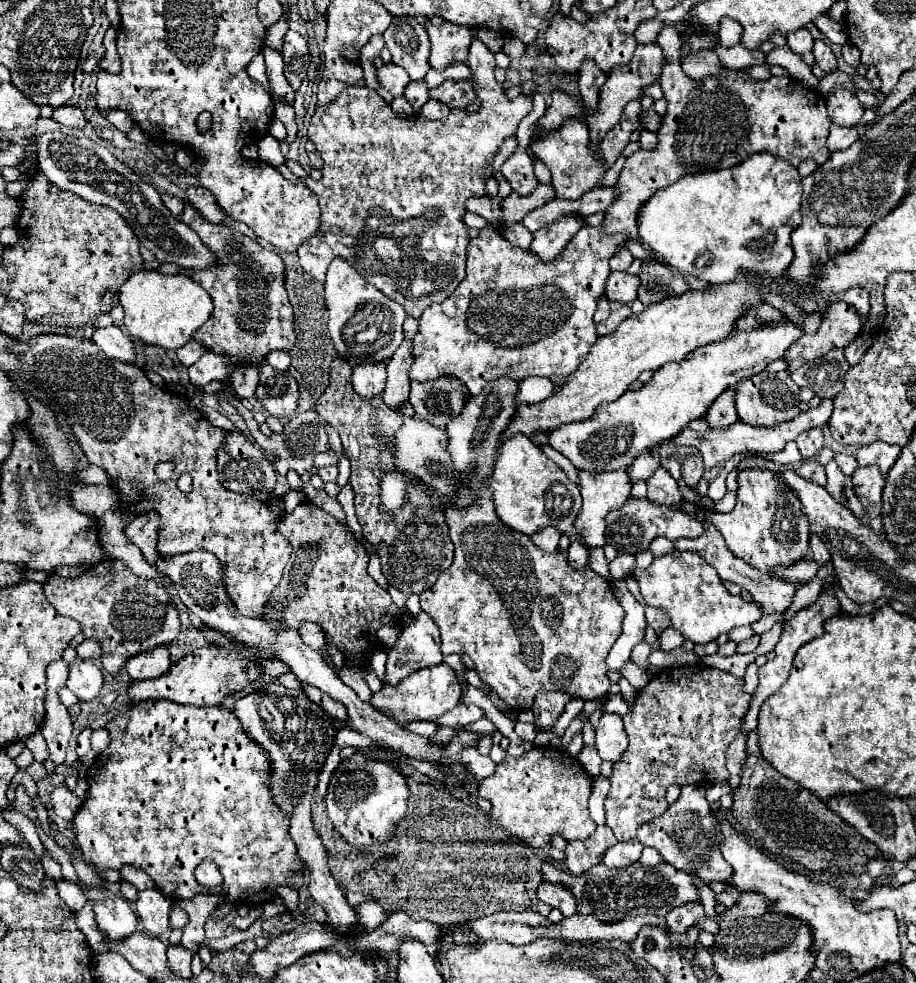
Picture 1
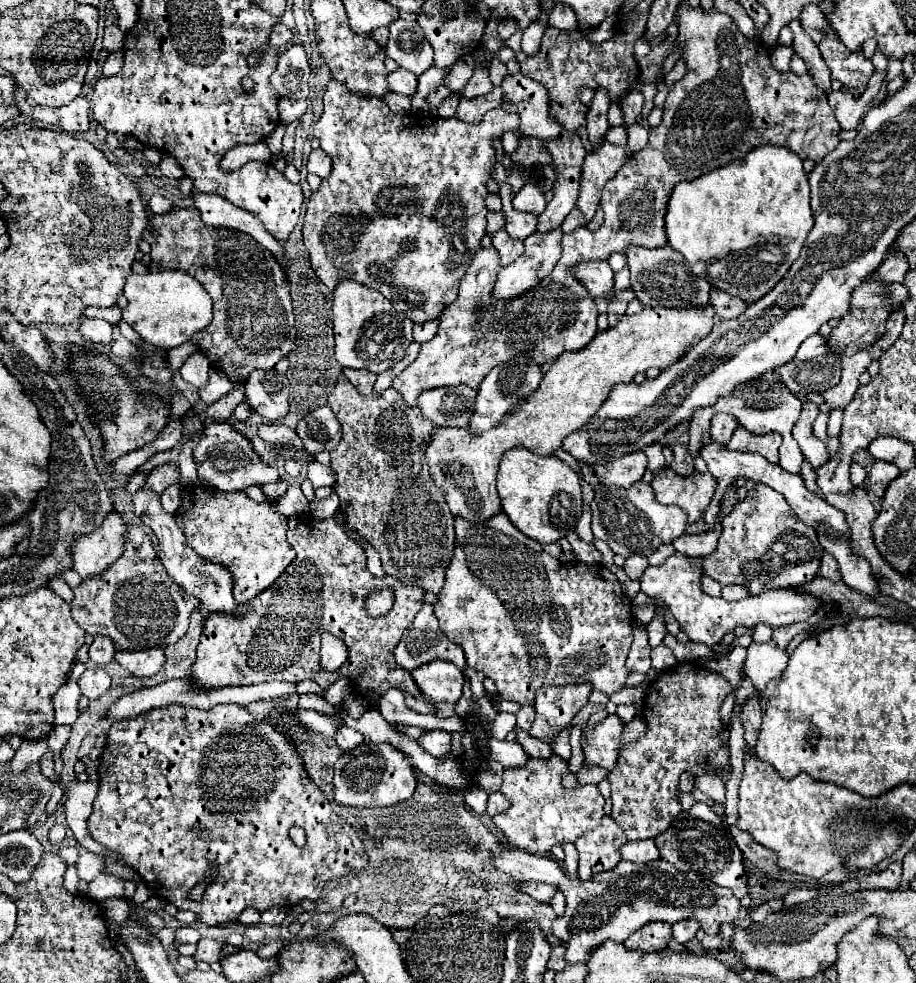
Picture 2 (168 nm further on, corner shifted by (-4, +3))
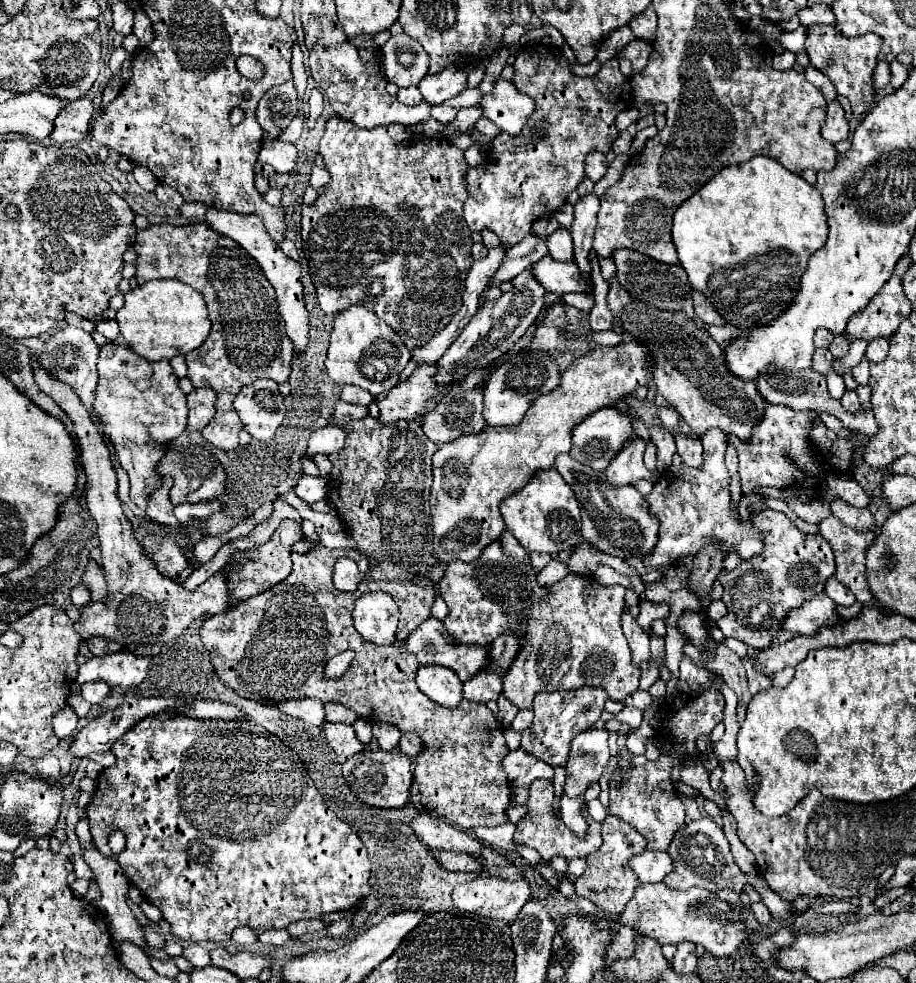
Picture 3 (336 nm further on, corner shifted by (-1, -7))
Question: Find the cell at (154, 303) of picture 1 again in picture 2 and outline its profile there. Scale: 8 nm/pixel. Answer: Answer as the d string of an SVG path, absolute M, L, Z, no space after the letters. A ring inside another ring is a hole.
M159 271L131 275L123 289L129 299L123 309L123 319L139 333L139 337L159 349L173 349L189 341L193 333L205 329L211 323L211 297L203 285L181 271Z

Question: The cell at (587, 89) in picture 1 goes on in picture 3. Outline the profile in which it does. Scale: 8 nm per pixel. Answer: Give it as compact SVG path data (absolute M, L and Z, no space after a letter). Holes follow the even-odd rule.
M592 151L592 155L586 157L586 175L596 183L598 179L604 177L606 171L608 171L606 155L602 155L600 151Z

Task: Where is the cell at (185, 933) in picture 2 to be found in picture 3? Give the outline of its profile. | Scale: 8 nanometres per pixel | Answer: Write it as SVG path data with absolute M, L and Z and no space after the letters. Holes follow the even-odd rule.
M192 943L190 947L184 949L182 957L186 957L194 967L206 967L210 965L210 955L208 955L208 949L200 943Z

